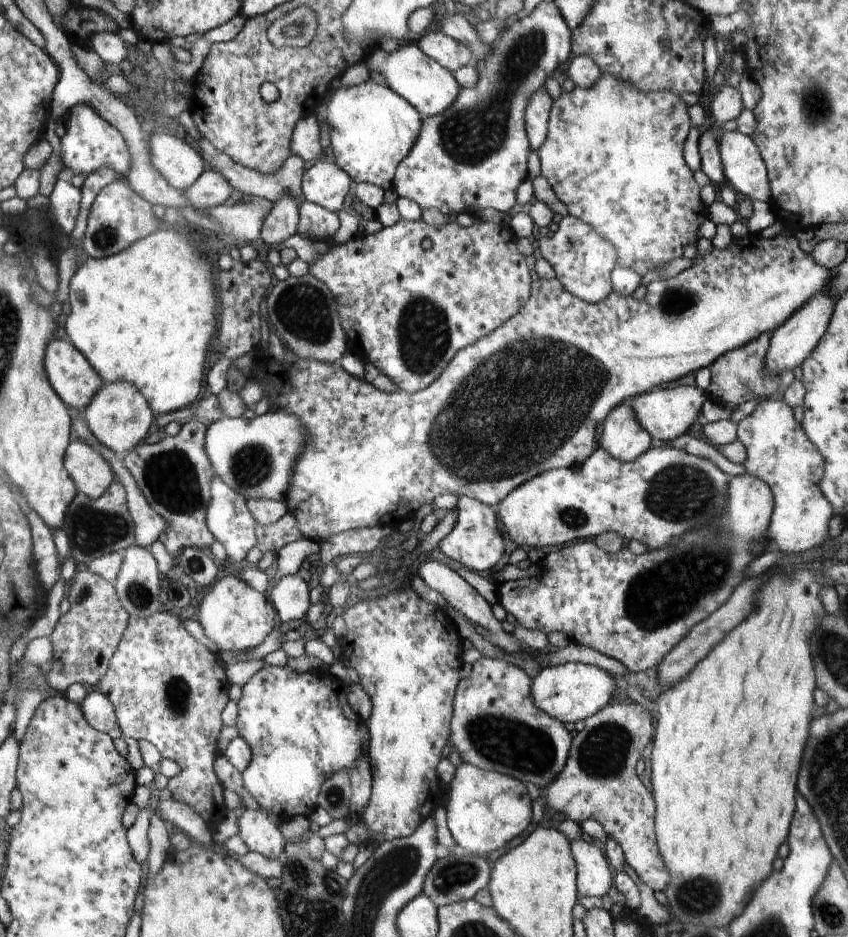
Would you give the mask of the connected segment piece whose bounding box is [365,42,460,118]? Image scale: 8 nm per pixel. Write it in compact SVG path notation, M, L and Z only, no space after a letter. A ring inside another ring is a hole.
M404 42L397 50L390 52L378 48L365 63L369 71L380 72L384 78L382 84L387 84L396 94L414 106L422 118L440 114L453 105L460 90L454 75L412 42Z

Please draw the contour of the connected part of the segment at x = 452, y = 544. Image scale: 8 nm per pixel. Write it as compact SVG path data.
M462 495L456 503L456 524L452 531L439 542L440 550L450 558L460 562L470 571L486 572L492 570L506 552L502 541L502 526L500 524L497 507L487 505L478 499Z

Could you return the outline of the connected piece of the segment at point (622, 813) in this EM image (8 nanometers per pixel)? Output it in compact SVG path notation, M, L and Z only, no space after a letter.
M634 702L608 703L584 721L582 731L573 734L566 764L541 795L545 802L544 824L558 825L570 818L581 826L584 820L596 820L618 843L625 862L639 878L654 892L664 892L671 876L657 847L654 797L635 771L642 750L653 739L652 720L649 711Z

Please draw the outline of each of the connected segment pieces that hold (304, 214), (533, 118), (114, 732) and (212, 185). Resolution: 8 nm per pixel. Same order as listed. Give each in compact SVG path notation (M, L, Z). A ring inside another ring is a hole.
M304 200L298 207L298 234L322 243L330 242L330 237L339 229L339 216L323 206Z
M546 89L534 93L525 108L525 127L531 150L538 150L548 132L549 112L553 100Z
M98 687L89 689L79 705L91 727L109 734L113 739L123 736L117 723L114 705Z
M206 167L198 180L183 191L189 202L198 209L211 209L230 201L233 188L228 181L215 170Z

